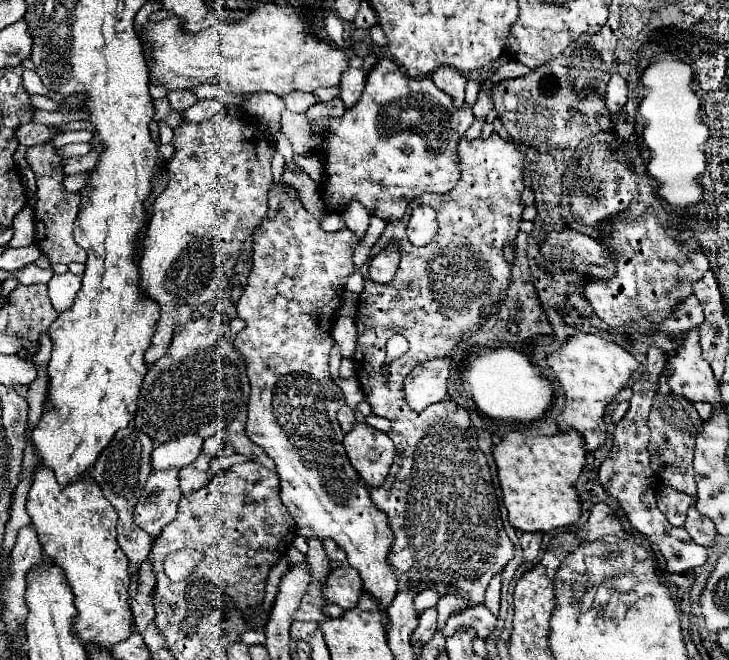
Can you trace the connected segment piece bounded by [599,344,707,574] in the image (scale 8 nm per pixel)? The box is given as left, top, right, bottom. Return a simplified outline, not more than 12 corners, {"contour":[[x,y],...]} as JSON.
{"contour":[[647,350],[629,412],[599,468],[635,530],[669,572],[705,564],[707,550],[667,522],[649,484],[647,416],[667,362]]}

